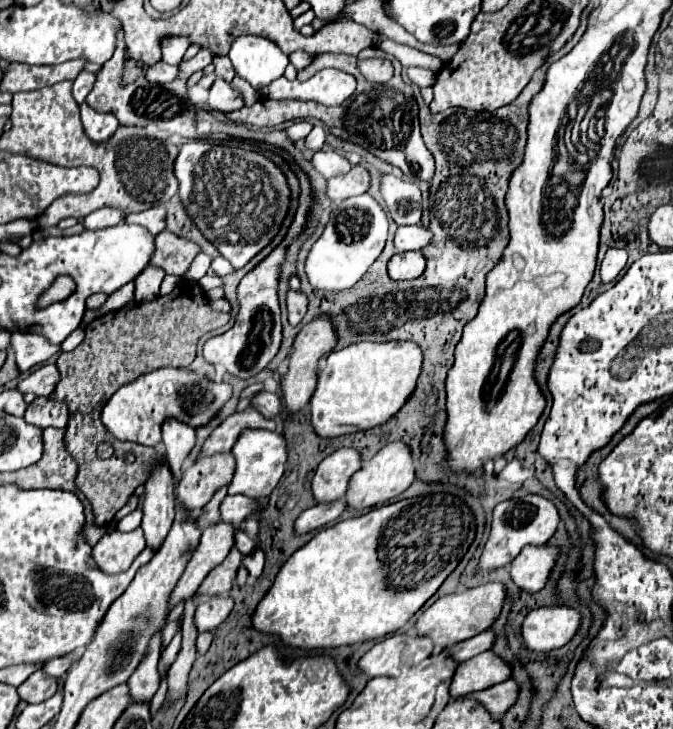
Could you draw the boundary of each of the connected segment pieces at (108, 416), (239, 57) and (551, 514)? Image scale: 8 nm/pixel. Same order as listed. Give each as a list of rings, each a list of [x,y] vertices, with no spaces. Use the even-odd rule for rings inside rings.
[[[159,368],[121,386],[103,406],[101,422],[107,432],[119,440],[157,446],[161,442],[161,422],[165,418],[179,418],[193,428],[207,424],[211,416],[231,398],[231,392],[229,384],[207,380],[189,368]]]
[[[261,36],[235,38],[229,58],[237,76],[247,80],[255,90],[261,90],[283,76],[285,66],[289,64],[289,58],[279,50],[279,46]]]
[[[527,494],[517,500],[505,500],[493,508],[493,520],[491,520],[491,532],[489,540],[483,546],[483,554],[479,558],[477,570],[497,570],[509,564],[519,552],[533,544],[533,546],[543,546],[553,532],[559,526],[559,514],[557,508],[543,496],[539,494]]]

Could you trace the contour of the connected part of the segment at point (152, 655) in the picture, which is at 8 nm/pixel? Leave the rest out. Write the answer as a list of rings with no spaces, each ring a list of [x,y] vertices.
[[[157,632],[151,636],[147,654],[145,654],[143,662],[139,664],[139,670],[127,680],[131,698],[135,702],[149,702],[159,688],[157,660],[161,656],[161,648],[163,648],[163,636],[161,636],[161,632]]]

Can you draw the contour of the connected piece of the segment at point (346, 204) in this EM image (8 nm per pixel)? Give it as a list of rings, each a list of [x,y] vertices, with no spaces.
[[[369,194],[351,196],[343,200],[331,212],[323,234],[311,246],[305,258],[305,274],[309,284],[315,290],[345,290],[355,286],[357,280],[381,254],[387,240],[387,228],[389,224],[383,208]]]

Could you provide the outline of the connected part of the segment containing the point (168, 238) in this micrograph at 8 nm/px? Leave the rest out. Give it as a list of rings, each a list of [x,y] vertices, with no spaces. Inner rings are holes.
[[[163,230],[159,236],[155,236],[155,254],[151,256],[149,264],[161,266],[167,274],[183,276],[189,264],[193,262],[193,258],[197,256],[197,252],[199,252],[197,244],[179,238],[169,230]],[[183,252],[185,252],[185,260],[183,260]]]

